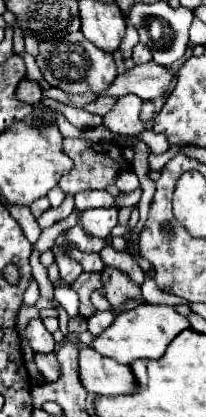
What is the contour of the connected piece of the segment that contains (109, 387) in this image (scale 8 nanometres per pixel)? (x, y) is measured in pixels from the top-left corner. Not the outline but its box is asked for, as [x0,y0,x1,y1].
[78,348,136,396]

